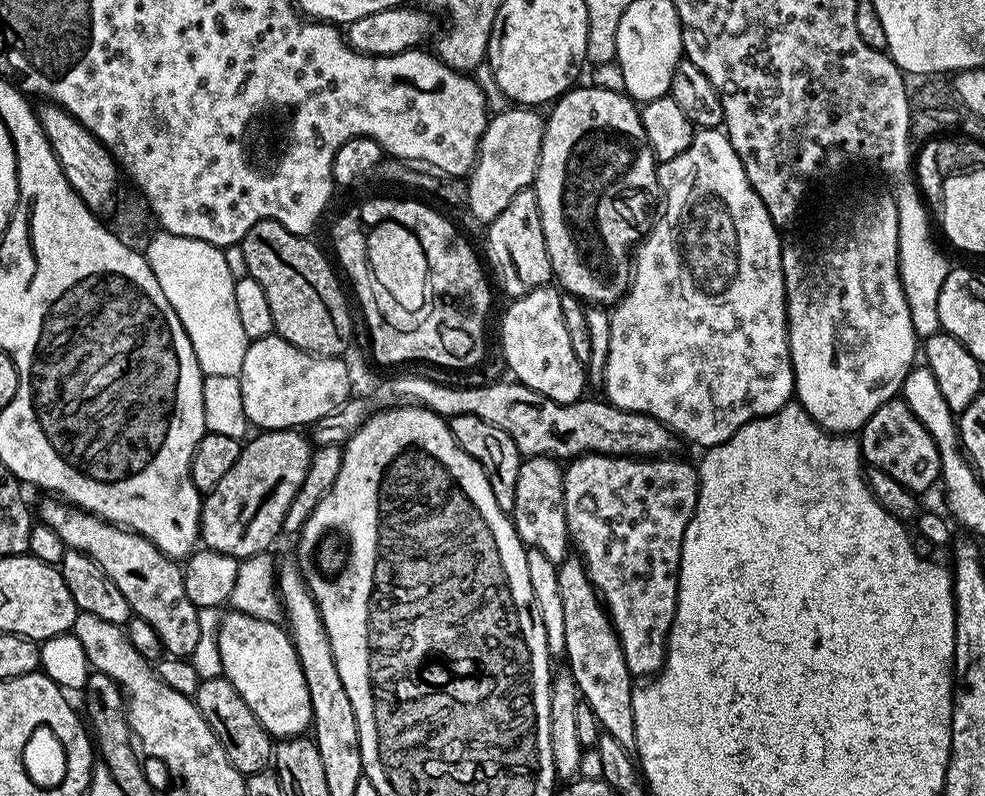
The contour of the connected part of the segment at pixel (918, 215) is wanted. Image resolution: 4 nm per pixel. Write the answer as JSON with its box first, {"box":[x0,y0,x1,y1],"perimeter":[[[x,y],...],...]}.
{"box":[895,187,950,338],"perimeter":[[[915,187],[904,188],[895,193],[898,210],[898,258],[900,259],[900,281],[910,306],[910,318],[914,322],[917,337],[927,338],[941,331],[938,318],[938,294],[942,294],[942,282],[946,282],[950,263],[936,249],[932,241],[932,228],[928,225],[928,212],[921,193]]]}

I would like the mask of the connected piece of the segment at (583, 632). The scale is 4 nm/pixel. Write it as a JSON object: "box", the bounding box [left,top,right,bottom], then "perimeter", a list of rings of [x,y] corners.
{"box":[558,554,636,754],"perimeter":[[[572,554],[558,564],[558,595],[562,598],[565,619],[565,652],[567,671],[574,678],[583,703],[594,710],[594,718],[600,723],[602,732],[610,735],[629,754],[636,750],[634,730],[634,677],[626,666],[626,658],[618,642],[612,620],[604,601],[590,582],[588,569],[583,559]]]}

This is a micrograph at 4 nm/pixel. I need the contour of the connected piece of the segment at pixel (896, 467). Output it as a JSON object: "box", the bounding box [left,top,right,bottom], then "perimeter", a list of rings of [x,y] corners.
{"box":[858,398,941,494],"perimeter":[[[893,398],[878,406],[860,429],[858,439],[861,457],[868,468],[890,474],[890,478],[902,482],[902,486],[912,492],[923,494],[932,483],[941,479],[938,446],[902,398]]]}

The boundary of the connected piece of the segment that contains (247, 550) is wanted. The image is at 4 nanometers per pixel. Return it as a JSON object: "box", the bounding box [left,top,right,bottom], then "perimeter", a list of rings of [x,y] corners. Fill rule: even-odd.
{"box":[200,428,314,558],"perimeter":[[[278,428],[275,430],[264,430],[253,438],[249,444],[245,443],[241,447],[238,454],[238,462],[234,462],[234,466],[230,466],[230,471],[222,477],[222,482],[218,482],[218,486],[214,486],[214,490],[210,490],[204,497],[200,506],[200,540],[203,547],[213,548],[216,552],[222,554],[230,554],[237,558],[246,556],[256,556],[259,552],[268,552],[271,544],[275,542],[276,535],[281,535],[284,527],[284,519],[286,518],[286,510],[290,510],[290,502],[294,502],[294,498],[298,494],[298,490],[302,486],[302,482],[306,478],[306,474],[310,470],[310,462],[314,451],[313,445],[310,443],[309,437],[303,431],[293,430],[291,428]]]}

